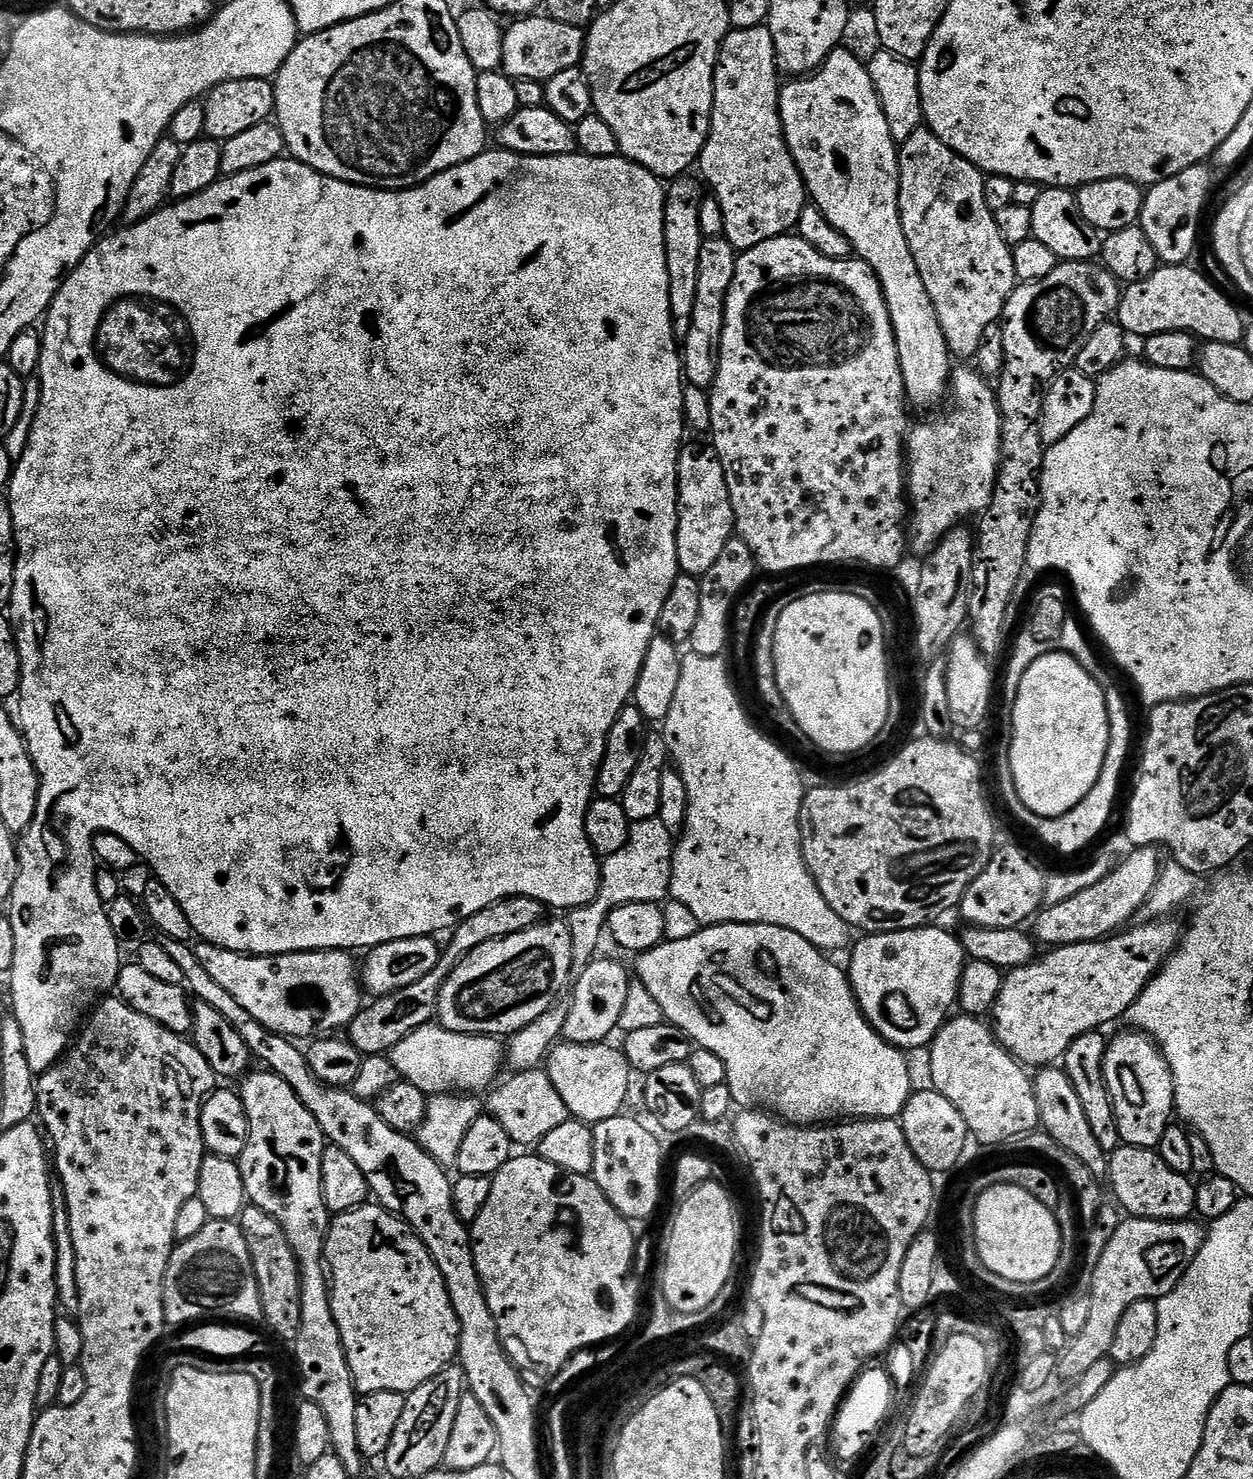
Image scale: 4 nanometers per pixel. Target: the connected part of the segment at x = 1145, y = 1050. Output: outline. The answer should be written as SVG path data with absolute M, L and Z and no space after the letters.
M1127 1030L1121 1036L1111 1037L1104 1059L1104 1077L1118 1122L1118 1134L1124 1144L1135 1148L1159 1149L1162 1134L1173 1123L1176 1095L1174 1078L1164 1057L1164 1049L1139 1030Z

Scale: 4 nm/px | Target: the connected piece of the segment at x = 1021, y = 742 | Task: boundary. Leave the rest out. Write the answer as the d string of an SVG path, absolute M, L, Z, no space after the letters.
M1051 652L1038 658L1038 662L1022 674L1018 694L1011 704L1012 745L1008 748L1008 764L1012 767L1012 780L1020 795L1019 803L1046 818L1061 816L1081 807L1087 801L1084 799L1093 795L1110 742L1104 686L1070 654Z

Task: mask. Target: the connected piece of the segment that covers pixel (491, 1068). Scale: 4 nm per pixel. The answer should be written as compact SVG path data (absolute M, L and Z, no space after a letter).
M433 1022L414 1030L414 1034L406 1034L406 1038L402 1038L402 1042L398 1042L398 1046L392 1048L390 1055L401 1081L408 1081L429 1097L434 1097L445 1094L480 1094L483 1088L491 1089L497 1083L496 1075L500 1072L500 1066L502 1070L505 1063L506 1048L497 1037L451 1032L440 1023Z

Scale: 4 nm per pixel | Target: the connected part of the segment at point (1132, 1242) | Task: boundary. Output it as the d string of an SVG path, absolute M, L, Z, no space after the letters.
M1121 1219L1118 1230L1114 1230L1114 1238L1110 1238L1110 1246L1106 1246L1102 1258L1098 1258L1098 1266L1092 1275L1091 1311L1087 1321L1078 1335L1071 1337L1070 1343L1059 1353L1056 1375L1061 1381L1075 1381L1094 1362L1109 1357L1108 1351L1114 1343L1114 1330L1118 1330L1122 1314L1126 1314L1134 1302L1158 1301L1175 1290L1204 1245L1205 1229L1199 1223L1192 1223L1191 1219Z

